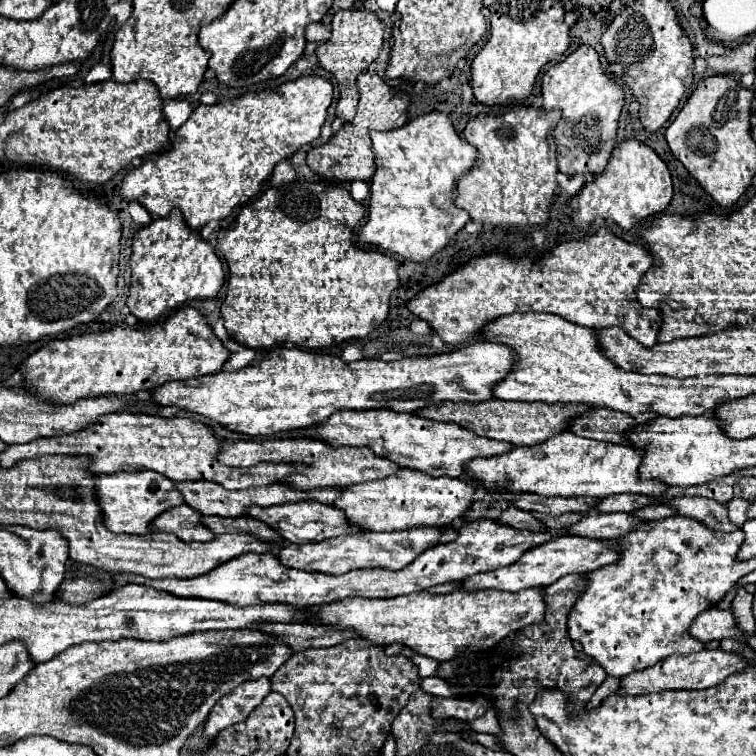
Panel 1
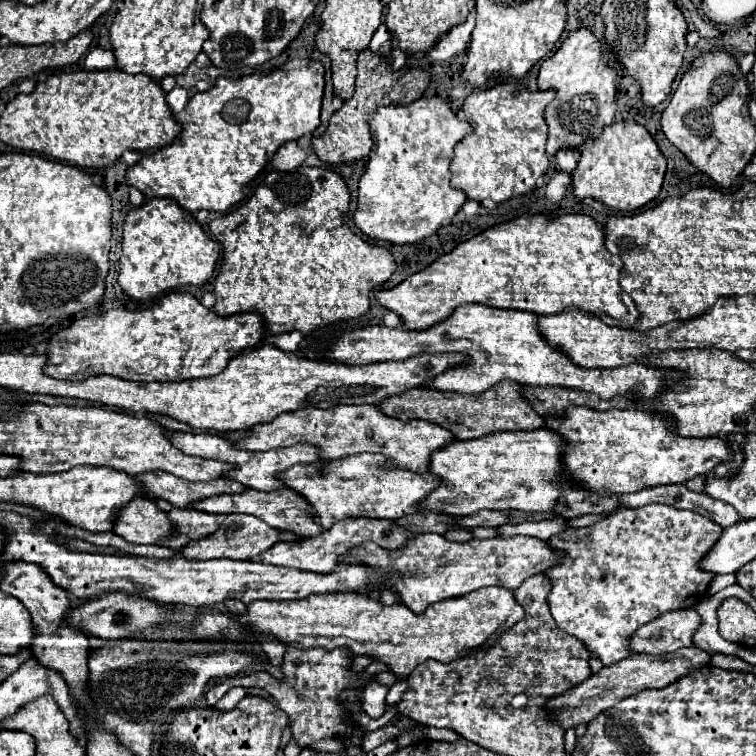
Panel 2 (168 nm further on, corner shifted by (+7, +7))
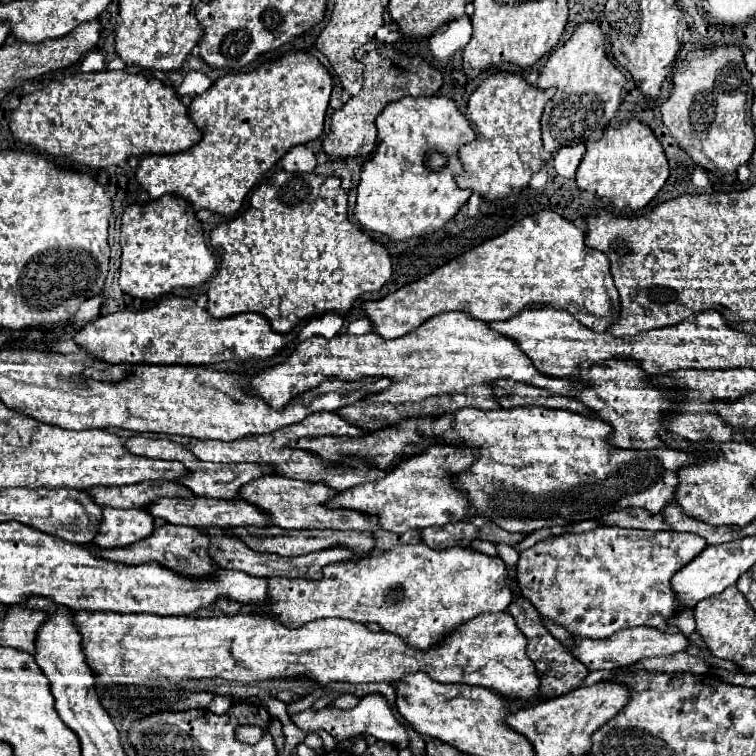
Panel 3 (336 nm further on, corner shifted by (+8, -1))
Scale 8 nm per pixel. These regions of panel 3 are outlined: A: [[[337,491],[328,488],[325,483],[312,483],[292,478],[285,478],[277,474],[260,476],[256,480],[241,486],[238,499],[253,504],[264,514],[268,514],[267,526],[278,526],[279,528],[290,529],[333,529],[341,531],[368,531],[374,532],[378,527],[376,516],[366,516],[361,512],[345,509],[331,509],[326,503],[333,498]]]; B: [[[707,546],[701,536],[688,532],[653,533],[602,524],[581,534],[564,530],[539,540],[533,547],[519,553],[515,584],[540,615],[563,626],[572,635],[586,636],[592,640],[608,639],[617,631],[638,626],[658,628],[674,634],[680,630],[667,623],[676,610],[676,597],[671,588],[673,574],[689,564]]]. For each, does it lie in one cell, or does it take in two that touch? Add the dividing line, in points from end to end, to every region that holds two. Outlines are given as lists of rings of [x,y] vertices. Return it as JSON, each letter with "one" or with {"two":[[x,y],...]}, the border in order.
{"A":"one","B":"one"}

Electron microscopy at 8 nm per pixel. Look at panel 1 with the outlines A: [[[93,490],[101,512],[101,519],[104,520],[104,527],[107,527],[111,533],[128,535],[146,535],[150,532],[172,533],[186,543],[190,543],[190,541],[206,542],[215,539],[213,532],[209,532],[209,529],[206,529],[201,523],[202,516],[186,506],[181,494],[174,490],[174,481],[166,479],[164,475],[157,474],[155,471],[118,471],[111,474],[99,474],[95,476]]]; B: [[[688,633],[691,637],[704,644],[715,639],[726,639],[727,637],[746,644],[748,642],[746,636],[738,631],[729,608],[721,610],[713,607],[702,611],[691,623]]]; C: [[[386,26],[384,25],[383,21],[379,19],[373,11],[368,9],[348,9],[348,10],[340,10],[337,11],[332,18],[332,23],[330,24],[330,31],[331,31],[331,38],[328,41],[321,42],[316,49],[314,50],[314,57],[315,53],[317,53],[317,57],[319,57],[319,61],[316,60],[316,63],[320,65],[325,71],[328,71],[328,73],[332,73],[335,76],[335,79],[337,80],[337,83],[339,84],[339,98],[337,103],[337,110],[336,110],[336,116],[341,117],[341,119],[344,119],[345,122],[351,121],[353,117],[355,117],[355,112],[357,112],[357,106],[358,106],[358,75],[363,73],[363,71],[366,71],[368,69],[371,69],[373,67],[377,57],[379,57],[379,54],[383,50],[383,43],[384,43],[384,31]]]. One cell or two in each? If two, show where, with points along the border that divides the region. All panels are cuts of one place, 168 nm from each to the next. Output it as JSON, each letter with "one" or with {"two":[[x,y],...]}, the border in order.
{"A":{"two":[[183,503],[163,510],[150,523],[149,528],[151,531]]},"B":"one","C":"one"}

